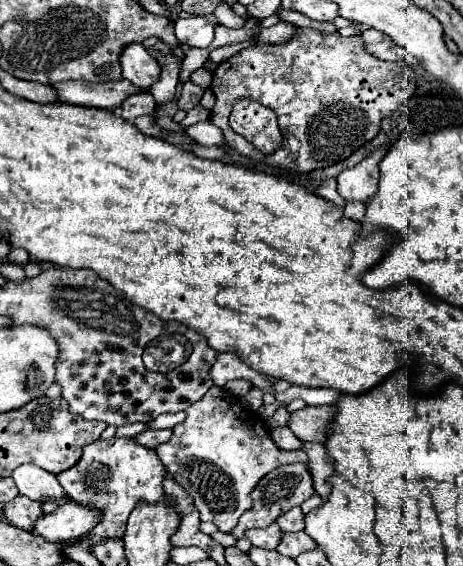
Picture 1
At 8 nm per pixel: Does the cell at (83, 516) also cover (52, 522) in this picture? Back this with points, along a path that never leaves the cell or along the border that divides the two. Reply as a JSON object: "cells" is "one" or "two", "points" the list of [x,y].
{"cells":"one","points":[[64,526]]}

